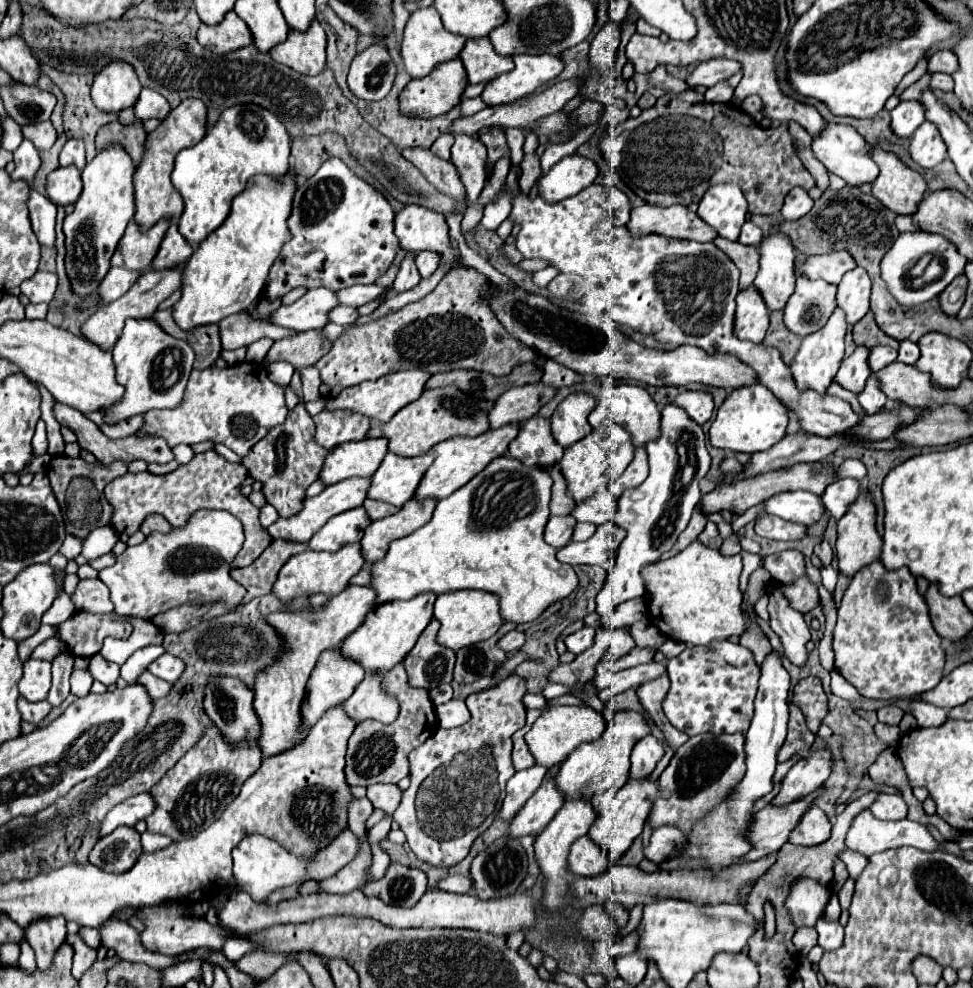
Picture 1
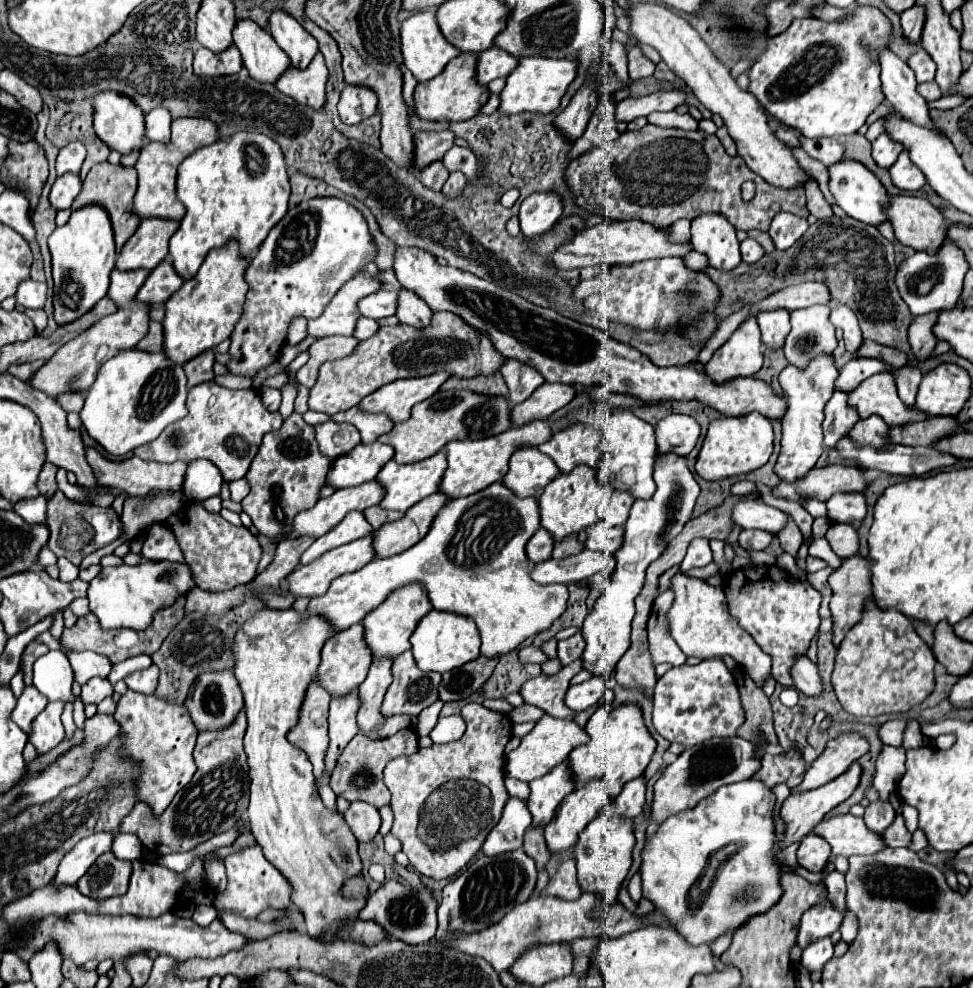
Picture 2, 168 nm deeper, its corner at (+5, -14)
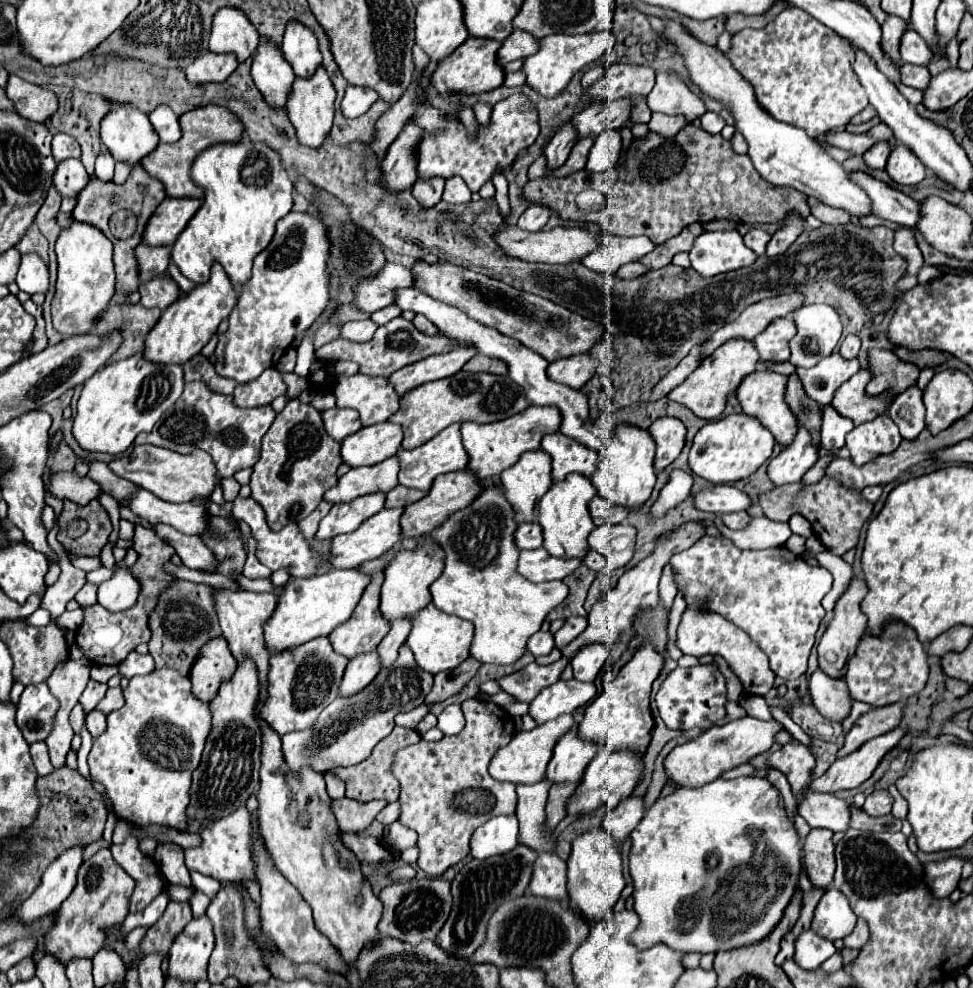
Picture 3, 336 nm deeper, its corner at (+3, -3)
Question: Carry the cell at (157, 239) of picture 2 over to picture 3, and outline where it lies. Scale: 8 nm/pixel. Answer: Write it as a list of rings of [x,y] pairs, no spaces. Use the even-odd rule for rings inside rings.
[[[166,198],[152,214],[142,242],[148,246],[172,246],[200,206],[202,200]]]

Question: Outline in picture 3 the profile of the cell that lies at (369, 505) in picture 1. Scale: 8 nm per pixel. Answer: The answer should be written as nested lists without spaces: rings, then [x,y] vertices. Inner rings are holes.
[[[396,486],[394,490],[388,492],[386,496],[386,508],[404,508],[410,506],[414,502],[418,502],[420,498],[424,498],[428,492],[418,492],[416,488],[406,488],[406,486]]]

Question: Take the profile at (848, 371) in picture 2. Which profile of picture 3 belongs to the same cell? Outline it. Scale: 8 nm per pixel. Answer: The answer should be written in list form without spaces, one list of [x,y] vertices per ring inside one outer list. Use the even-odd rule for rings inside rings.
[[[838,352],[830,354],[826,360],[816,364],[814,368],[808,368],[808,370],[796,368],[806,396],[822,406],[830,404],[838,386],[850,380],[858,370],[860,370],[860,364],[856,358],[844,360]]]

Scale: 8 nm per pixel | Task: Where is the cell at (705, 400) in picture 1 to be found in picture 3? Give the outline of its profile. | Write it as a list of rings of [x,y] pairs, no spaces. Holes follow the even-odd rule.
[[[658,418],[650,426],[648,432],[650,432],[650,436],[654,436],[654,442],[656,442],[654,468],[656,468],[656,472],[662,472],[682,452],[684,438],[686,438],[686,428],[676,418]]]

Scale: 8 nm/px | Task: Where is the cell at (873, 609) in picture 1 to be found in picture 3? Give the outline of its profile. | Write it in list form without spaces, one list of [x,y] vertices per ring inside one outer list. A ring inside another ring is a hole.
[[[892,622],[890,626],[886,626],[886,630],[880,638],[870,636],[870,634],[866,634],[862,638],[856,654],[848,662],[844,680],[846,680],[854,700],[866,702],[870,706],[888,706],[898,700],[906,700],[924,688],[924,684],[928,680],[928,654],[924,650],[924,644],[916,638],[916,632],[912,632],[904,624]],[[882,664],[888,664],[894,668],[894,676],[884,682],[876,680],[876,676],[874,676]]]

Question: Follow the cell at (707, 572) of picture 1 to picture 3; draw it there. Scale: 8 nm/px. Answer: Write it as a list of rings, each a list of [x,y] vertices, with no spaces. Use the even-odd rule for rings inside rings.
[[[686,608],[682,622],[678,626],[678,640],[676,646],[682,650],[682,654],[690,654],[690,656],[722,656],[730,670],[738,676],[738,680],[742,682],[744,690],[752,696],[764,696],[772,686],[774,686],[774,672],[768,666],[768,656],[758,648],[758,644],[746,636],[746,632],[742,632],[738,626],[730,624],[728,620],[724,620],[718,614],[710,614],[710,612],[698,612],[696,608]]]

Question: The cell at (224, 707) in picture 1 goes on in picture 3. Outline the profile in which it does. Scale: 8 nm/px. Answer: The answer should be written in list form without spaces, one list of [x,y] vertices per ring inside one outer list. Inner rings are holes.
[[[222,636],[218,640],[208,640],[188,676],[192,682],[192,692],[200,700],[212,702],[220,688],[220,682],[228,680],[234,670],[236,662],[226,640]]]

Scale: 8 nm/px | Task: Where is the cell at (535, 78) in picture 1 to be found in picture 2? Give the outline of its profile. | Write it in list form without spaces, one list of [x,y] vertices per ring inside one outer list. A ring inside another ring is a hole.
[[[526,57],[520,59],[518,67],[506,79],[506,87],[500,93],[500,107],[502,115],[522,113],[522,111],[536,111],[536,113],[550,113],[560,105],[562,95],[566,93],[568,85],[576,77],[576,61],[568,59],[544,59],[544,57]]]

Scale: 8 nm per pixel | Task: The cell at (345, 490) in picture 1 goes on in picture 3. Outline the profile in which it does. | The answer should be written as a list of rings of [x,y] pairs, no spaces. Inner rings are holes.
[[[392,456],[378,466],[362,466],[352,468],[348,474],[344,474],[334,488],[330,488],[324,498],[332,504],[350,502],[358,496],[370,494],[370,492],[390,492],[394,486],[398,486],[398,456]]]

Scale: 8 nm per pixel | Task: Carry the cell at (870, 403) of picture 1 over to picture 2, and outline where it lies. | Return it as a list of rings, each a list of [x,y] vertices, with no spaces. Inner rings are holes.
[[[870,415],[868,419],[860,419],[852,431],[850,437],[856,443],[868,443],[872,447],[884,447],[888,443],[888,425],[878,415]]]

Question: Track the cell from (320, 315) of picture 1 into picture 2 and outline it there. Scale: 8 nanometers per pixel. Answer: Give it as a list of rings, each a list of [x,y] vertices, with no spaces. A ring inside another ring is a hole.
[[[356,275],[332,297],[332,301],[328,303],[328,307],[324,307],[320,317],[308,319],[306,333],[316,339],[328,335],[352,335],[354,323],[360,317],[360,313],[356,311],[356,303],[378,289],[378,279],[372,279],[368,275]]]

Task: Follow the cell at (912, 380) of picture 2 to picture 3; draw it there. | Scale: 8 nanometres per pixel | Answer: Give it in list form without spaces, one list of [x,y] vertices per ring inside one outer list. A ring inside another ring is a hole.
[[[912,386],[912,388],[908,388],[906,392],[902,392],[900,396],[896,396],[894,402],[890,404],[888,416],[890,416],[890,418],[896,422],[896,426],[900,428],[902,438],[906,438],[906,440],[916,440],[918,434],[926,428],[922,392],[918,390],[918,386]]]

